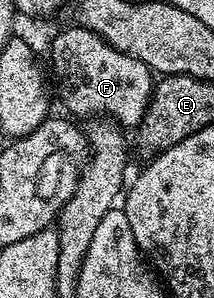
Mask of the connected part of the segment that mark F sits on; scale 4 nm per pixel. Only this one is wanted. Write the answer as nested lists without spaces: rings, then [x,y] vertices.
[[[72,26],[59,32],[51,40],[51,64],[55,67],[55,80],[59,83],[59,96],[63,104],[72,112],[70,115],[91,116],[87,118],[110,118],[124,129],[138,129],[143,115],[151,104],[153,73],[137,58],[109,46],[102,36],[93,34],[88,28]]]

